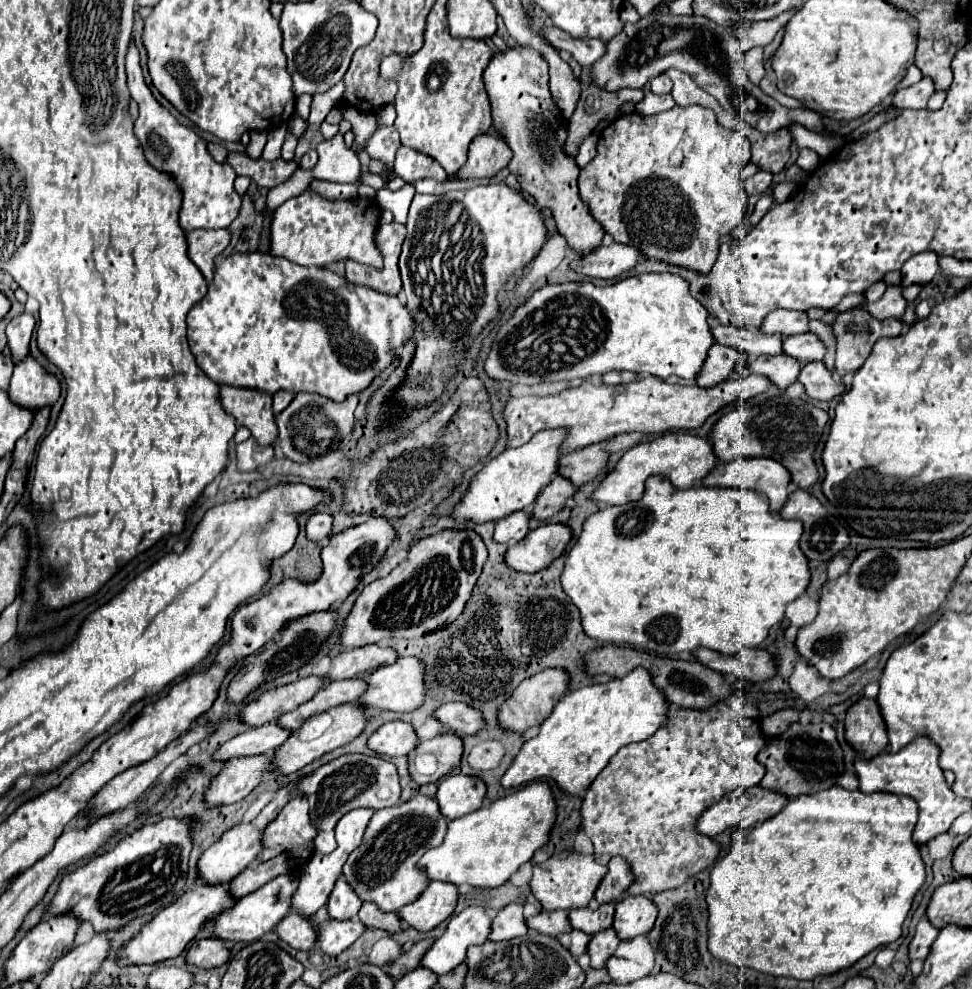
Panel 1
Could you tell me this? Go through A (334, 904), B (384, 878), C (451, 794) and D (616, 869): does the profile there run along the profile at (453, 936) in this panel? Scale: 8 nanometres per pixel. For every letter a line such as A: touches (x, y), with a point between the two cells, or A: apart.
A: apart
B: apart
C: apart
D: apart

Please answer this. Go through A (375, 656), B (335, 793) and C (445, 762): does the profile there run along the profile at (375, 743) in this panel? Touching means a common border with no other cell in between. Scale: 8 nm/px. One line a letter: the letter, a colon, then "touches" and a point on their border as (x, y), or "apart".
A: apart
B: touches (381, 755)
C: touches (414, 749)

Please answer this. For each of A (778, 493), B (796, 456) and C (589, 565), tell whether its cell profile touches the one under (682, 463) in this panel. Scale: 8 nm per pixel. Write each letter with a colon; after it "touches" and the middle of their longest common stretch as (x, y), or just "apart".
A: touches (709, 472)
B: touches (713, 450)
C: touches (645, 487)

